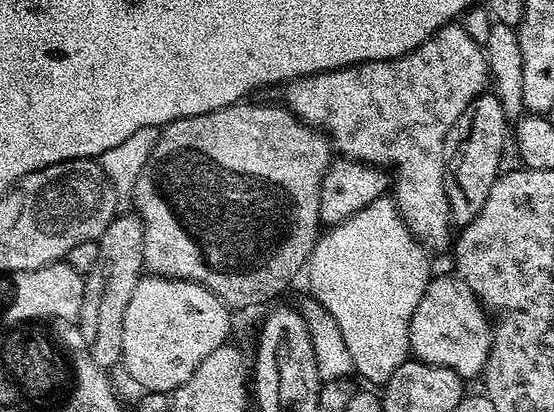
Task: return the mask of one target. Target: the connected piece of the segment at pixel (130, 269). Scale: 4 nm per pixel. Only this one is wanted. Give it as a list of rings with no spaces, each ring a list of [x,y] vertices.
[[[118,214],[107,229],[97,240],[99,245],[98,260],[84,279],[93,279],[93,275],[101,275],[102,296],[98,310],[98,332],[95,341],[90,344],[92,360],[104,367],[116,366],[121,360],[123,316],[127,313],[128,302],[135,293],[135,285],[138,284],[144,270],[143,257],[143,227],[136,214]]]

